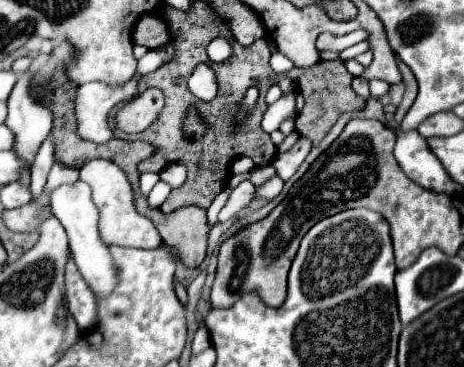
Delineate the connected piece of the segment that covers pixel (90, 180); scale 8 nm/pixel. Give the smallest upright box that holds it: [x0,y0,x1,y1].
[80,159,162,249]

